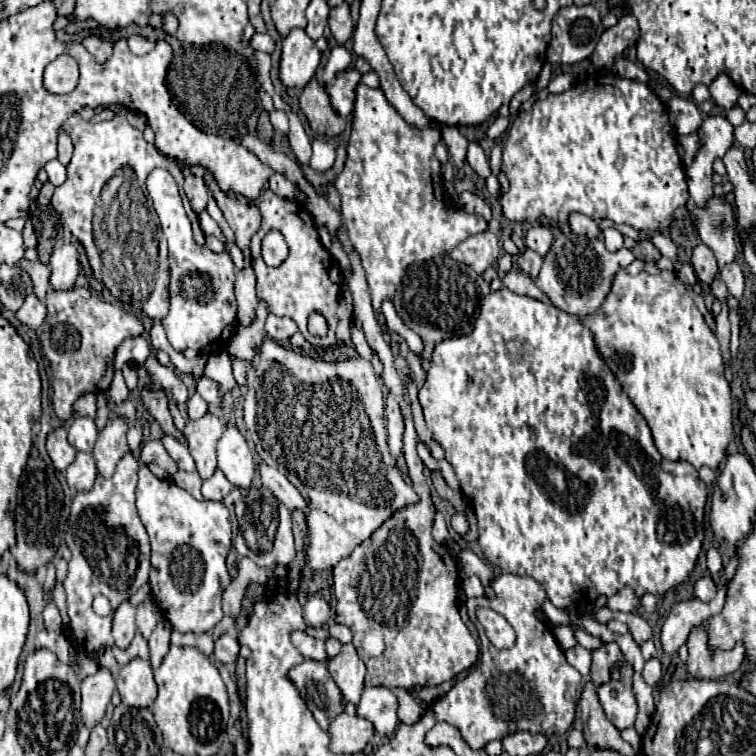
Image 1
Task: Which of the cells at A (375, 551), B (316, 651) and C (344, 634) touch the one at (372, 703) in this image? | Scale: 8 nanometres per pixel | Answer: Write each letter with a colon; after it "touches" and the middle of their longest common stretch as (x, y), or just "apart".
A: touches (378, 684)
B: apart
C: apart

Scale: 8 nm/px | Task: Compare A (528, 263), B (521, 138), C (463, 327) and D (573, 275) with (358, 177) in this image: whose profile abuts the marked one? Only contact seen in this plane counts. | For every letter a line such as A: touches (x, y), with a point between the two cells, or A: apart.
A: apart
B: apart
C: touches (412, 264)
D: apart

